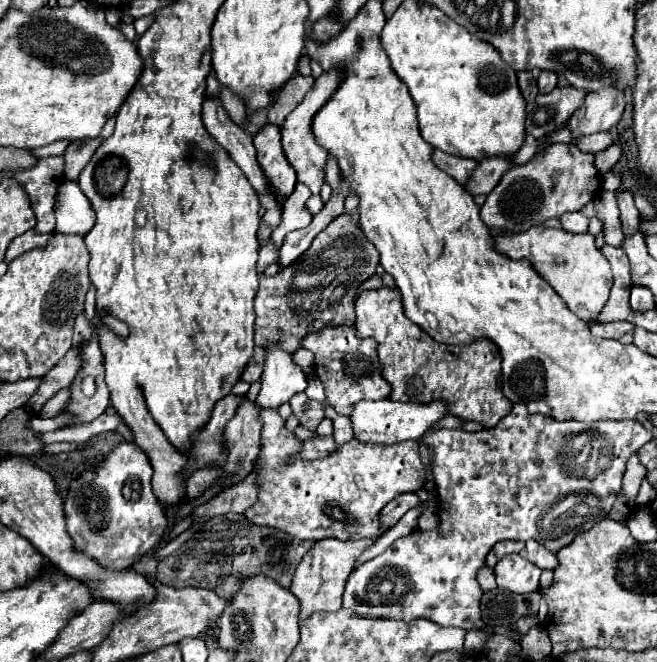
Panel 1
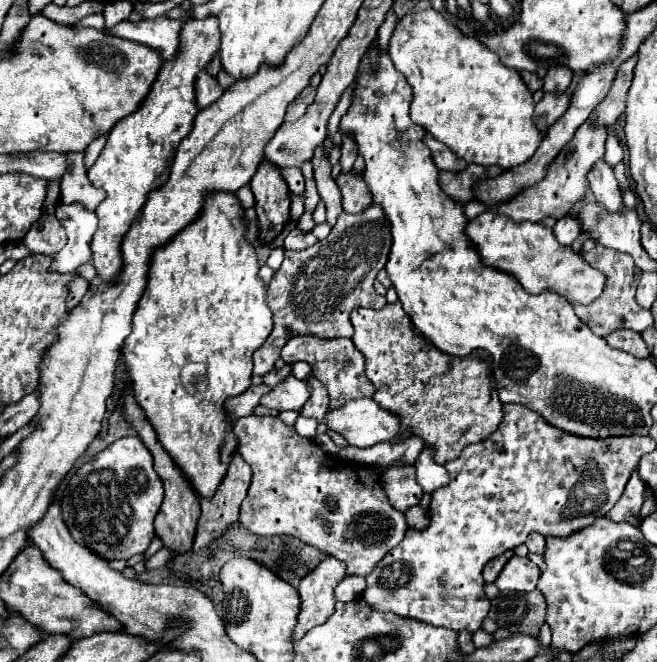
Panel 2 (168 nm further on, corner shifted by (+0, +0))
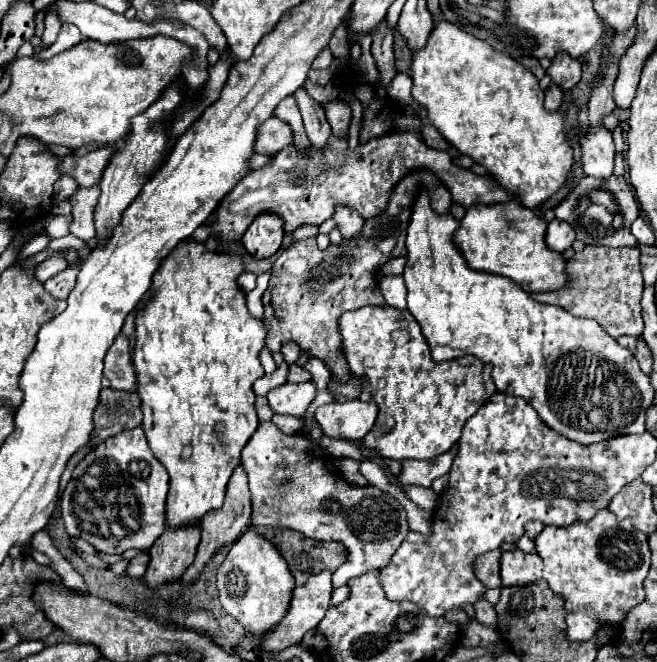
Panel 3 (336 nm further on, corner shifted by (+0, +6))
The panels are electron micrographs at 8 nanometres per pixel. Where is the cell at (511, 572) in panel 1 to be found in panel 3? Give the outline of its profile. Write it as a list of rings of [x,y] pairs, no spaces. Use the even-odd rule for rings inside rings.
[[[520,549],[506,551],[500,557],[500,577],[504,587],[528,585],[542,577],[542,561],[538,553],[524,553]]]

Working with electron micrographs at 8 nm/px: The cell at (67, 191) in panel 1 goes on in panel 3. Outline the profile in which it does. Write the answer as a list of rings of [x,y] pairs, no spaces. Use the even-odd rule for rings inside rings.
[[[54,255],[54,257],[46,259],[44,263],[40,263],[40,265],[36,267],[36,279],[44,283],[46,279],[50,279],[50,277],[54,277],[56,273],[64,271],[66,267],[68,267],[68,261],[66,261],[62,255]]]

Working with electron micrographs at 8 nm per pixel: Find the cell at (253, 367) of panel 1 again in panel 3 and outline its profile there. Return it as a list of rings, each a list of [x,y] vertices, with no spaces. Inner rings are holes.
[[[292,363],[290,365],[290,375],[288,375],[290,383],[302,383],[302,381],[312,381],[312,375],[308,371],[304,371],[300,365]]]

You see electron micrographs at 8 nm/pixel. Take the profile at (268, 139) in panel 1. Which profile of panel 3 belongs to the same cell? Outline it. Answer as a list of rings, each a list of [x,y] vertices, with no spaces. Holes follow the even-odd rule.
[[[268,213],[268,217],[256,217],[256,221],[248,227],[248,233],[242,237],[242,245],[252,257],[266,259],[280,249],[282,237],[284,229],[280,217]]]

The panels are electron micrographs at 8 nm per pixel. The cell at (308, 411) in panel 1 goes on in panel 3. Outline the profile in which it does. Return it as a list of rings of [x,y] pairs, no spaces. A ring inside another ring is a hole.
[[[310,357],[302,367],[312,373],[312,381],[316,383],[318,391],[326,389],[328,381],[330,381],[330,369],[324,365],[324,361],[320,361],[320,359],[316,359],[316,357]]]

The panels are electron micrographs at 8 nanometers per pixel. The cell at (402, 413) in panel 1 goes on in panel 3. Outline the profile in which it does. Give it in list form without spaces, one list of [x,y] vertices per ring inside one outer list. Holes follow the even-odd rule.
[[[360,399],[346,403],[330,403],[316,409],[314,419],[330,439],[360,439],[376,421],[376,405]]]

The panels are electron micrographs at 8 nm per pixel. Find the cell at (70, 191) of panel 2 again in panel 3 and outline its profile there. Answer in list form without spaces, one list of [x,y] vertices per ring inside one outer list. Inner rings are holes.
[[[100,187],[92,189],[76,189],[76,193],[70,197],[74,203],[74,221],[70,223],[70,233],[76,235],[82,241],[88,241],[96,235],[94,227],[94,207],[100,197]]]

